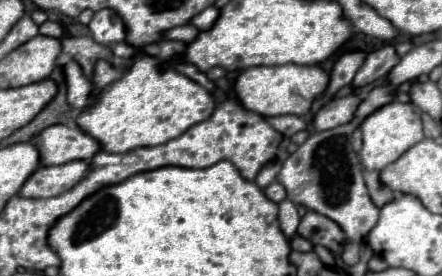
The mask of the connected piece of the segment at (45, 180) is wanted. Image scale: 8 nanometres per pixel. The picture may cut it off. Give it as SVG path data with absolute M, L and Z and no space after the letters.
M74 160L60 166L38 168L22 186L20 194L24 198L52 198L68 192L88 174L88 162Z

